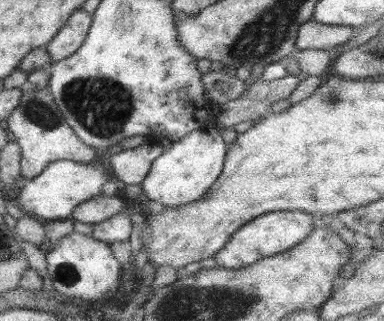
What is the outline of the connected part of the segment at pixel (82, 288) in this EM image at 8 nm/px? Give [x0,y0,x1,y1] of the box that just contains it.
[46,231,122,302]

